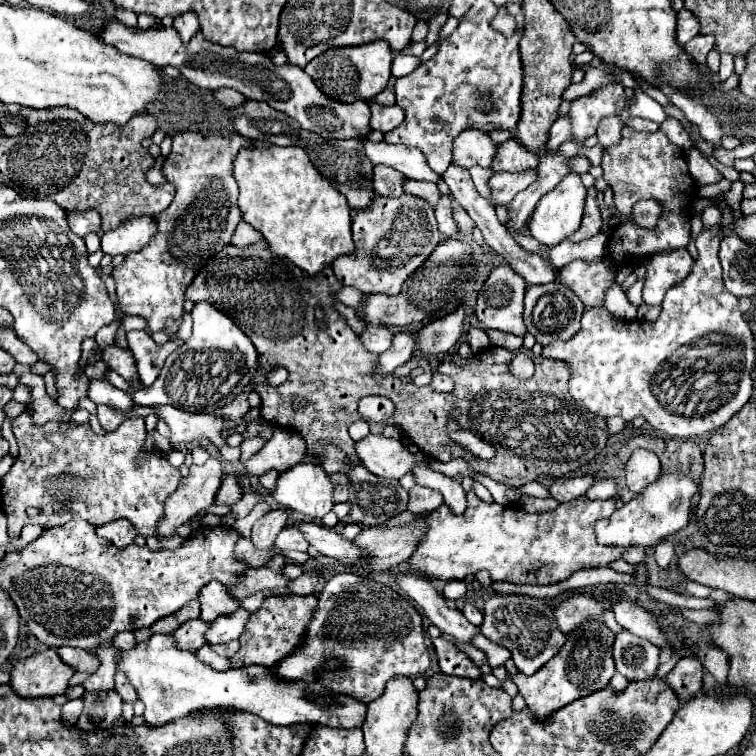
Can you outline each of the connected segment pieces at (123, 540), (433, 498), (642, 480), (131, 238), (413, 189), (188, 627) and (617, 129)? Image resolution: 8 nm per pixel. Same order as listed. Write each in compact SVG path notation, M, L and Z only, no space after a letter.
M116 520L116 522L110 522L110 524L98 526L96 532L102 534L104 538L108 538L114 546L120 546L120 548L132 544L136 540L136 536L138 536L136 528L128 520Z
M418 484L410 490L408 510L414 514L428 514L432 510L438 510L442 504L444 504L444 500L442 500L442 494L438 490L418 486Z
M634 450L626 462L626 482L628 488L640 494L648 484L656 482L660 476L660 460L650 450Z
M150 216L134 218L126 224L122 224L116 230L110 230L102 236L102 252L116 256L116 254L130 254L140 250L146 242L150 242L150 236L156 232L156 224Z
M406 180L404 182L404 190L406 194L412 194L416 198L426 200L432 208L436 208L438 200L440 200L440 190L436 184L432 182L416 182L416 180Z
M198 618L196 620L188 620L184 622L172 636L176 640L176 648L178 650L196 650L200 648L204 642L204 630L208 630L210 624L206 622L200 622Z
M620 116L616 118L604 118L604 122L600 122L600 130L596 132L598 142L602 148L610 148L614 144L618 144L622 140L622 122Z

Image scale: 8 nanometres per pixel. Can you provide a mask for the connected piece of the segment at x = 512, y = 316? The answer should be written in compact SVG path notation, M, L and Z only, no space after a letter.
M508 264L506 266L498 266L492 270L492 274L488 276L488 280L484 282L482 290L478 292L478 300L476 300L476 316L482 324L482 328L494 328L494 330L502 330L502 332L510 332L514 336L526 336L526 324L524 324L524 292L526 292L526 280L514 272Z

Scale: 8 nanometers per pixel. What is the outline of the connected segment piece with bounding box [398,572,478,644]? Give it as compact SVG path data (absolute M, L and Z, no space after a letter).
M404 572L398 574L398 582L410 600L416 600L424 616L430 618L434 626L440 628L442 634L452 636L456 642L472 644L472 638L478 634L478 626L472 626L462 612L450 610L444 602L444 596L436 592L436 588L420 574Z

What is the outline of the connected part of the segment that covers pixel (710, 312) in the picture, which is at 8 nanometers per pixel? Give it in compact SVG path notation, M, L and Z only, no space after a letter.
M716 226L702 230L700 236L696 238L696 248L698 248L698 260L694 262L690 274L674 284L668 294L662 300L662 312L658 316L656 322L642 322L642 320L632 320L632 322L622 322L618 318L614 318L608 310L604 308L588 308L582 314L582 328L576 336L572 336L566 342L552 342L544 348L542 354L546 354L548 358L556 358L566 362L568 370L570 370L570 380L568 380L568 390L570 396L586 406L592 414L600 416L600 418L614 418L614 416L622 416L624 420L634 420L636 416L644 416L648 424L652 424L656 430L662 430L664 434L670 436L678 436L678 438L692 438L692 436L700 436L706 432L714 432L718 428L722 428L734 414L736 410L740 410L752 394L752 370L754 370L754 336L750 332L748 322L744 320L742 312L738 310L738 300L726 290L724 282L722 282L722 268L720 268L720 260L718 260L718 246L720 246L720 238L716 238Z

